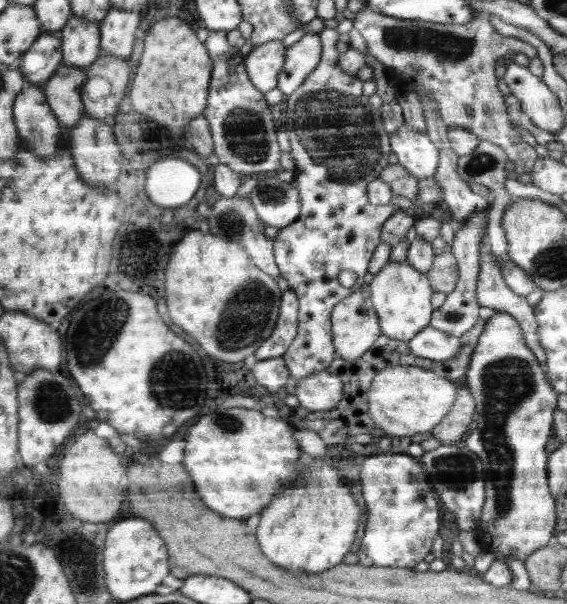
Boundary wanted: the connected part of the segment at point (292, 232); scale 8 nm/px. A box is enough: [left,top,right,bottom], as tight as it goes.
[275,28,401,380]

